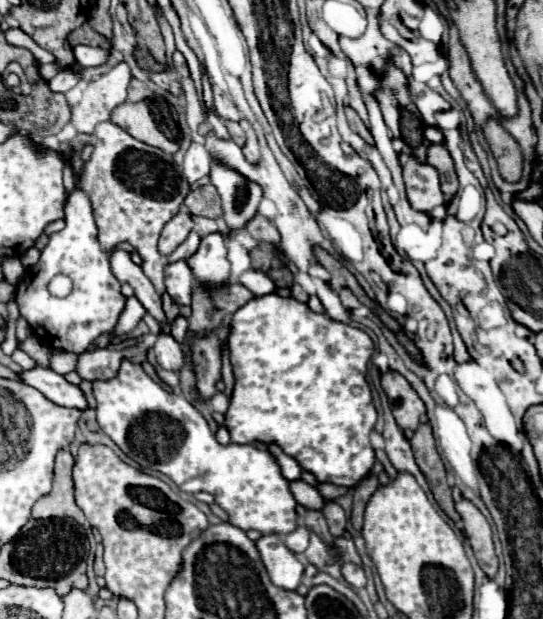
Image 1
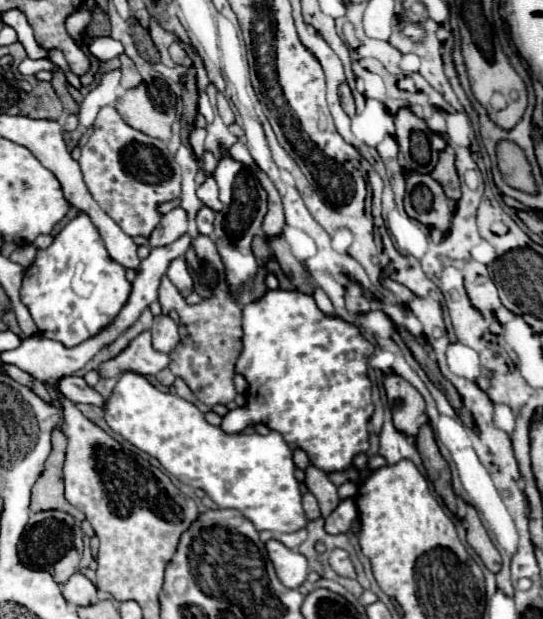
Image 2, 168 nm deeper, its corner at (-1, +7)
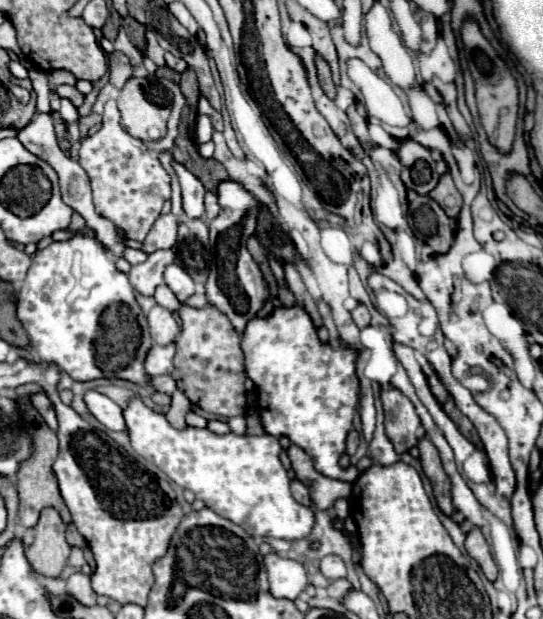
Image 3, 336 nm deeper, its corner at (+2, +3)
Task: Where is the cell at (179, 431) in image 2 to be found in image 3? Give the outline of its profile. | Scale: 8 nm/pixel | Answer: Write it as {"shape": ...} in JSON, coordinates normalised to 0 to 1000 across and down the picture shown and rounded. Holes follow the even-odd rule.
{"shape":[[[247,645],[236,654],[236,661],[228,661],[228,677],[232,677],[239,712],[243,712],[243,722],[250,732],[258,732],[269,745],[276,745],[291,758],[298,758],[324,784],[331,784],[335,790],[350,790],[361,800],[361,806],[372,806],[379,813],[383,822],[390,822],[394,829],[405,829],[405,835],[420,835],[424,842],[442,848],[457,864],[541,874],[541,871],[564,871],[575,861],[578,826],[575,826],[575,819],[552,816],[538,801],[534,771],[512,742],[516,716],[508,706],[501,706],[501,703],[438,706],[431,700],[394,703],[379,693],[357,693],[357,690],[328,696],[328,693],[313,690],[313,683],[306,680],[302,670],[284,667],[258,645]]]}

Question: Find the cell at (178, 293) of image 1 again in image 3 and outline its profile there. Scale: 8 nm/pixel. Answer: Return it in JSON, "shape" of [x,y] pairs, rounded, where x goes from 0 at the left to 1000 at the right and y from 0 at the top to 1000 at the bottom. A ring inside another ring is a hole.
{"shape":[[[309,428],[306,438],[302,438],[302,451],[306,451],[306,460],[320,470],[320,477],[339,489],[350,477],[361,473],[361,460],[354,454],[354,447],[331,431],[331,428]]]}

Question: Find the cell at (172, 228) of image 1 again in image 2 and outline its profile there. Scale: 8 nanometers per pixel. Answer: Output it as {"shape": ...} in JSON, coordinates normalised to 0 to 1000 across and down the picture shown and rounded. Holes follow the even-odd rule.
{"shape":[[[326,334],[297,351],[297,360],[285,367],[285,373],[274,383],[278,399],[300,399],[319,389],[326,389],[333,380],[344,376],[344,344]]]}

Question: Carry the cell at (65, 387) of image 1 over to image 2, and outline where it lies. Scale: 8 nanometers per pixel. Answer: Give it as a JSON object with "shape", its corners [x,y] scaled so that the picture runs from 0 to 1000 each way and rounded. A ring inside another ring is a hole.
{"shape":[[[134,606],[112,609],[105,628],[116,641],[123,641],[134,651],[168,651],[168,654],[182,654],[182,658],[190,658],[190,651],[193,651],[193,645],[175,628],[168,628],[153,609],[134,609]]]}

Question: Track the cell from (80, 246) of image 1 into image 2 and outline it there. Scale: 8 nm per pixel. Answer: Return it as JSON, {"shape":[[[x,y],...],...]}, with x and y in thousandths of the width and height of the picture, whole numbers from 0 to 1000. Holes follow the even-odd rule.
{"shape":[[[145,344],[112,370],[87,402],[68,405],[64,425],[42,447],[39,489],[53,499],[79,544],[134,561],[204,522],[238,473],[241,457],[230,451],[230,435],[201,415],[160,344]]]}

